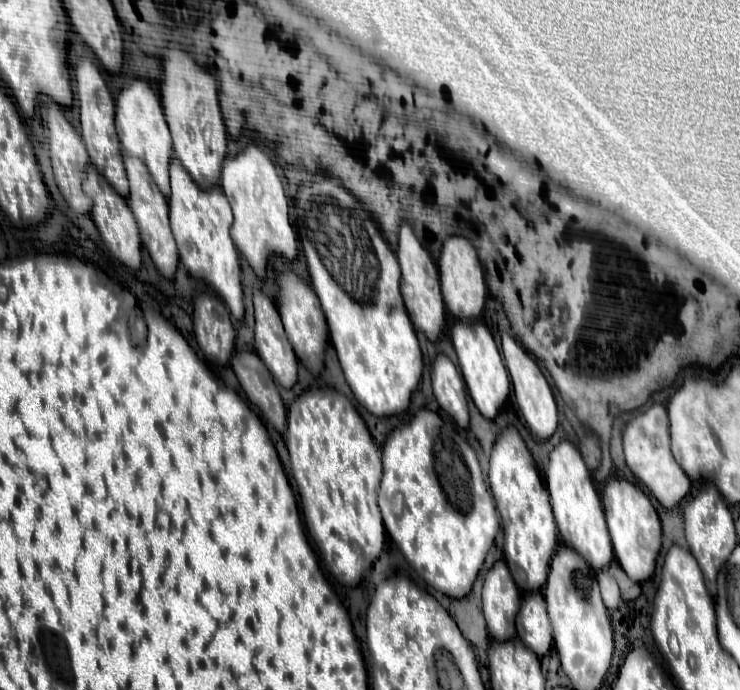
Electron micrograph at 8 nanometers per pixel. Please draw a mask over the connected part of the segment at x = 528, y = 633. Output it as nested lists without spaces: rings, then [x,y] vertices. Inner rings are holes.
[[[539,591],[527,593],[523,597],[519,615],[517,615],[517,635],[523,641],[523,645],[535,655],[543,657],[553,647],[553,633],[551,633],[551,621],[547,615],[545,599]]]

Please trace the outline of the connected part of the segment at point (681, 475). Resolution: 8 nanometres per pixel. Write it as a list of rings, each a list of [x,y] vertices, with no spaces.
[[[655,405],[651,411],[635,417],[623,431],[623,449],[627,467],[633,475],[649,489],[649,493],[669,511],[673,511],[683,497],[689,493],[691,481],[685,471],[677,465],[671,449],[669,449],[669,419],[665,405]]]

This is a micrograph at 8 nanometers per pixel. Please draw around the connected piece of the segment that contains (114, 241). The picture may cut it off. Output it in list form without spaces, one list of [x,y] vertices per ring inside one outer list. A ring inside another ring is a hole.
[[[89,165],[87,171],[87,179],[83,183],[87,195],[93,199],[93,211],[91,211],[91,219],[97,225],[103,243],[109,247],[109,251],[129,269],[139,269],[141,267],[141,241],[139,241],[139,229],[135,223],[135,217],[127,205],[127,201],[123,197],[119,197],[115,193],[115,189],[97,173],[97,169],[93,165]]]

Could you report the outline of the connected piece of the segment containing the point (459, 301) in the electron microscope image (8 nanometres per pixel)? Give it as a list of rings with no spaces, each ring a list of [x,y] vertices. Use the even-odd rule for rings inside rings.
[[[449,237],[443,243],[441,257],[439,257],[439,277],[441,277],[441,293],[443,293],[445,309],[455,319],[469,323],[471,319],[481,317],[481,311],[487,299],[487,287],[485,287],[483,269],[477,259],[477,253],[465,237]]]

